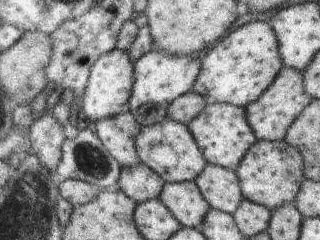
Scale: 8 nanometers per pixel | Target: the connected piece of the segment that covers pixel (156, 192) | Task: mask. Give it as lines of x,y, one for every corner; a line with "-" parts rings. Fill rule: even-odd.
147,164
123,167
121,190
137,203
160,199
167,180

